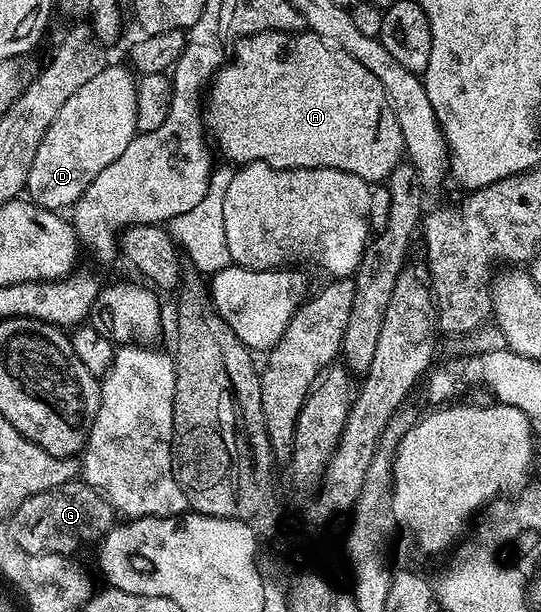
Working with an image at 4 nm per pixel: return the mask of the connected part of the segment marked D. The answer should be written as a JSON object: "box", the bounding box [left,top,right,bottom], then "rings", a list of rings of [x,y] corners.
{"box":[26,66,137,210],"rings":[[[104,66],[101,74],[93,74],[65,106],[61,106],[57,118],[45,130],[41,146],[37,146],[37,158],[29,166],[26,195],[41,208],[67,210],[79,201],[81,194],[109,166],[125,154],[125,146],[137,134],[137,76],[130,67]]]}

